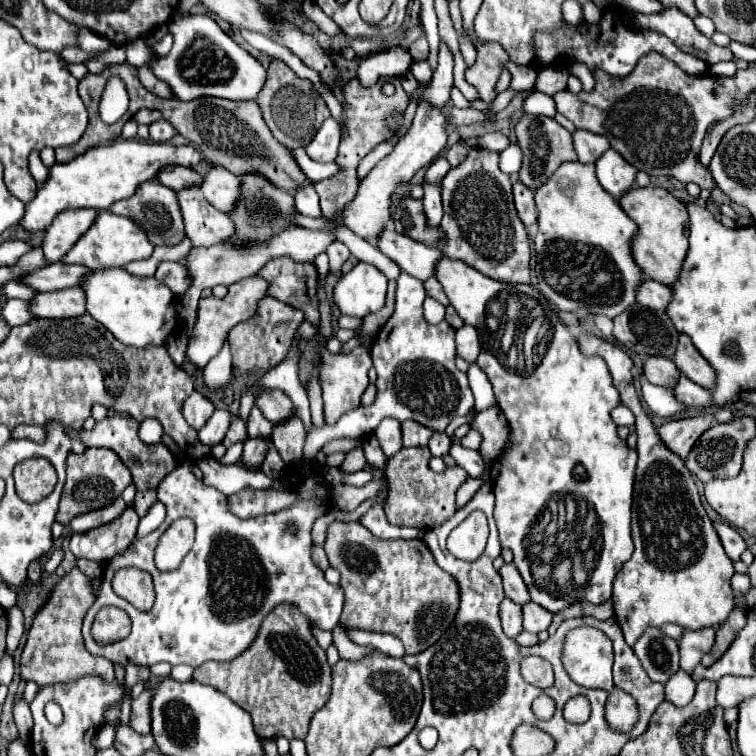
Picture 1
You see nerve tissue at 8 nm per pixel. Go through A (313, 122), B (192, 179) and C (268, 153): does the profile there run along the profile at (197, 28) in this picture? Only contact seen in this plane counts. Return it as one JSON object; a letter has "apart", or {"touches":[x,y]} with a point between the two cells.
{"A":{"touches":[263,86]},"B":"apart","C":{"touches":[215,96]}}

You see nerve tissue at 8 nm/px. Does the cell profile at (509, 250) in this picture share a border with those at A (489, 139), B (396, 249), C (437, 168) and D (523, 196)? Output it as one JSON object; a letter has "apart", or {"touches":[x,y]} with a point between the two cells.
{"A":{"touches":[488,149]},"B":{"touches":[441,251]},"C":{"touches":[444,175]},"D":{"touches":[516,209]}}

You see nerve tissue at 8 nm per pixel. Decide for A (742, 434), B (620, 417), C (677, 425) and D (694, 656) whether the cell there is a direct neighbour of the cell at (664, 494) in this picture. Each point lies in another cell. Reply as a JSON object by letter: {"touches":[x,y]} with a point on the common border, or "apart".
{"A":{"touches":[689,470]},"B":{"touches":[632,412]},"C":{"touches":[666,447]},"D":{"touches":[700,628]}}

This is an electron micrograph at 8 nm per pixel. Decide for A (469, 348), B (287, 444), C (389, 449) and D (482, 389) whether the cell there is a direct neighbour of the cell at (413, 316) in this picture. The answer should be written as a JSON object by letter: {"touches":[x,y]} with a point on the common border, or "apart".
{"A":{"touches":[454,343]},"B":{"touches":[304,445]},"C":{"touches":[384,419]},"D":{"touches":[470,389]}}

